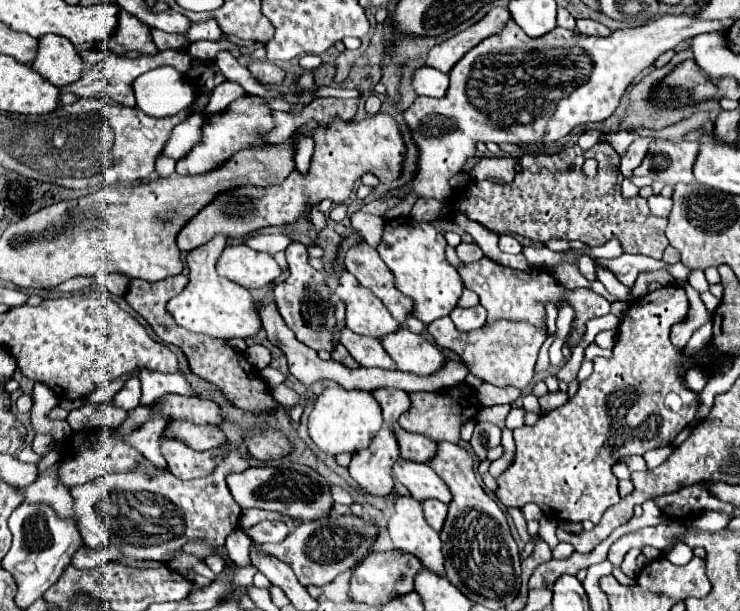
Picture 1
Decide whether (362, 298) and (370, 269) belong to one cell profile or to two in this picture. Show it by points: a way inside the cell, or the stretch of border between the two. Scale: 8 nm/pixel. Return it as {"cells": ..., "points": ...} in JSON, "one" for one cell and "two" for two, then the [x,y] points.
{"cells":"two","points":[[347,270],[358,279],[362,287],[366,287],[366,289],[370,289],[372,293],[376,294],[376,297],[382,301],[390,315],[396,320]]}

